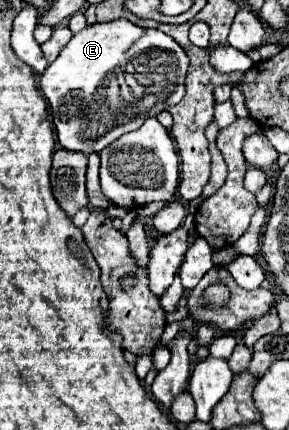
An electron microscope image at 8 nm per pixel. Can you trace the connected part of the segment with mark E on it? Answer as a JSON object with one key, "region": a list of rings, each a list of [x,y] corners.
{"region":[[[116,19],[108,23],[94,23],[74,33],[58,59],[50,63],[40,77],[40,91],[50,103],[54,127],[62,149],[82,151],[86,155],[98,153],[114,139],[128,133],[132,125],[136,127],[136,123],[122,123],[122,119],[116,121],[118,109],[108,103],[108,97],[104,93],[98,93],[98,87],[102,87],[102,79],[108,79],[110,73],[118,71],[118,67],[124,67],[126,63],[130,63],[130,59],[138,57],[150,47],[162,47],[164,51],[174,51],[174,55],[178,55],[178,83],[182,85],[190,65],[188,53],[162,31],[138,27],[128,19]]]}

